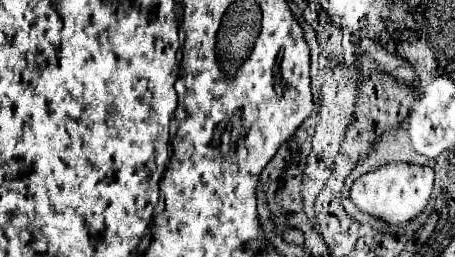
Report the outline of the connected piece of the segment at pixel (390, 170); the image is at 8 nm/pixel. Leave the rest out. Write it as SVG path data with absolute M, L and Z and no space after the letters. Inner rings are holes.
M386 164L382 168L376 168L364 176L360 176L352 190L352 202L362 210L372 214L374 218L382 218L390 224L404 226L414 216L424 212L428 198L432 194L434 186L434 172L426 166L410 166L410 164Z

